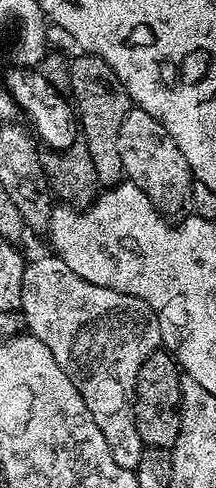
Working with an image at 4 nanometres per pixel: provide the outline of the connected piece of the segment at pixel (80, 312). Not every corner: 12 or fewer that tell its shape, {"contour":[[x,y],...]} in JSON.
{"contour":[[55,254],[23,270],[19,311],[83,394],[107,450],[147,446],[131,397],[162,347],[147,302]]}

